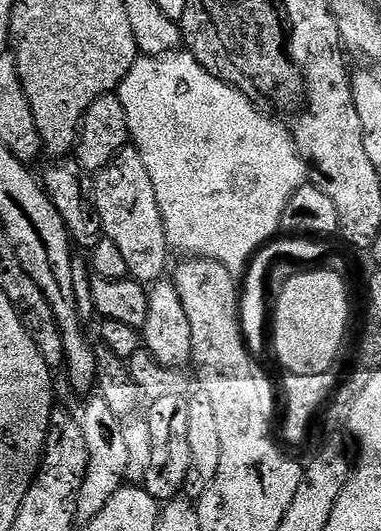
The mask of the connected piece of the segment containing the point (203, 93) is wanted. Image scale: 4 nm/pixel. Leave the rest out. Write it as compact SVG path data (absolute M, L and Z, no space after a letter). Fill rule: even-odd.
M180 51L171 52L167 56L141 56L131 66L127 78L123 78L115 94L123 102L123 110L127 114L132 147L139 150L143 163L147 165L147 174L151 174L151 182L155 186L155 198L159 198L159 210L163 214L163 226L169 239L170 249L174 253L182 252L180 255L185 258L218 260L227 271L240 273L240 268L244 269L250 263L254 253L278 235L281 215L289 200L285 192L281 192L281 180L277 180L277 172L261 172L261 164L253 164L253 160L261 160L261 152L249 152L249 148L245 148L245 124L249 124L249 112L245 112L245 101L248 100L246 96L237 88L224 84L219 78L212 76L196 58L182 54ZM217 136L237 136L237 144L233 144L233 152L225 152L225 148L217 144ZM237 180L249 180L249 188L253 188L253 180L257 180L257 188L261 188L261 184L269 184L269 200L225 200L225 196L253 196L253 192L233 192L233 188L237 188Z

